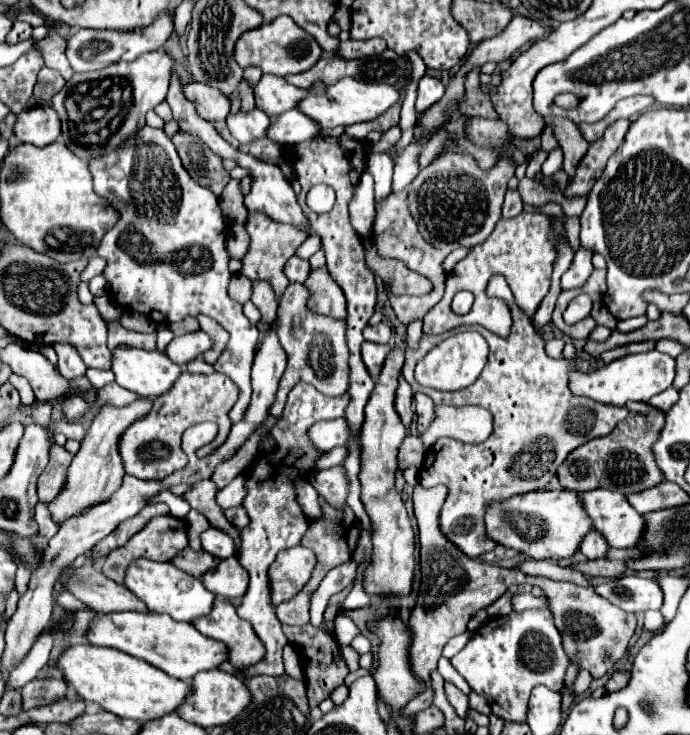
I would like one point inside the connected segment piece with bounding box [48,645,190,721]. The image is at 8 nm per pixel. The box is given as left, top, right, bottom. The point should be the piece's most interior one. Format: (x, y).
(128, 687)

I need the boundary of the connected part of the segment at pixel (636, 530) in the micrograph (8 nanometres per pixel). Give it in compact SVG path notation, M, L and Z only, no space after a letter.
M594 489L578 493L578 497L592 521L592 527L608 541L610 547L634 547L640 541L644 521L640 513L628 505L622 493Z

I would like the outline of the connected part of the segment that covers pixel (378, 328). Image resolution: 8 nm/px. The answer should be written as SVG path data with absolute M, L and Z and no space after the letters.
M386 323L368 325L364 329L364 339L372 343L390 343L390 337L392 337L392 329Z

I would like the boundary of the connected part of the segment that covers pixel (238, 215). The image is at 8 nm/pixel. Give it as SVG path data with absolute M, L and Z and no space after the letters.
M232 179L226 189L222 191L220 195L220 207L222 207L222 213L236 225L242 225L246 221L246 209L244 209L244 203L242 203L242 195L240 195L240 187L238 187L240 181Z

